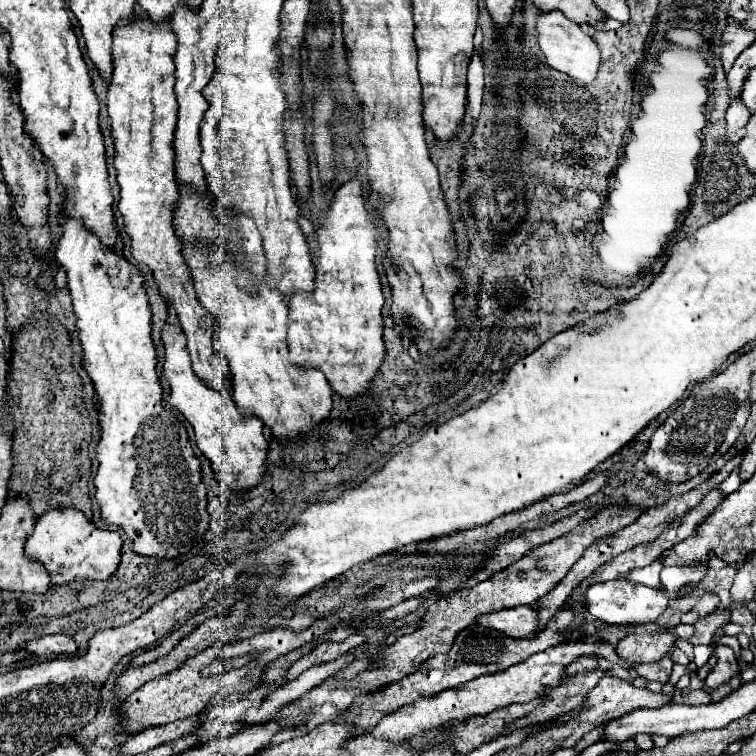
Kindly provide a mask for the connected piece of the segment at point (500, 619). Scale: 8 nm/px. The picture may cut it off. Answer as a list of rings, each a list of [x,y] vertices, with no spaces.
[[[515,606],[511,610],[477,616],[475,624],[487,630],[497,630],[509,638],[531,638],[535,636],[533,630],[537,624],[537,612],[531,606]]]

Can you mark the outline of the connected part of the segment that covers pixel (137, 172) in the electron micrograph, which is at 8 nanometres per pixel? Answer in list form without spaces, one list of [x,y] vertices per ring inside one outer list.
[[[141,14],[127,26],[119,26],[113,32],[115,70],[107,92],[107,108],[115,144],[113,164],[121,188],[117,208],[125,218],[133,258],[153,270],[159,294],[177,314],[179,326],[187,336],[195,376],[209,388],[231,394],[229,366],[219,366],[219,356],[213,350],[213,318],[207,310],[203,310],[203,306],[199,306],[189,266],[183,262],[183,242],[173,228],[173,210],[179,200],[179,186],[173,174],[173,132],[177,124],[177,102],[173,92],[175,50],[177,46],[175,34],[171,34],[171,22],[151,26],[151,22],[147,22]]]

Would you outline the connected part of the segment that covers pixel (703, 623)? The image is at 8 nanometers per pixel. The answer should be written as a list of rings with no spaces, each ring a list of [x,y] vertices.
[[[719,606],[717,614],[711,614],[709,618],[703,618],[703,620],[699,620],[695,624],[695,634],[689,638],[689,642],[693,646],[697,646],[697,644],[709,644],[711,638],[713,638],[713,634],[715,634],[715,630],[721,626],[719,622],[727,622],[727,618],[723,618],[723,614],[721,614],[723,608],[725,606]]]

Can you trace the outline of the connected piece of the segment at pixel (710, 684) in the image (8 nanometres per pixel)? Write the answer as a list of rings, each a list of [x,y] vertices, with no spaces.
[[[723,646],[723,650],[715,650],[715,656],[717,656],[717,664],[711,670],[711,674],[707,676],[707,688],[711,688],[711,690],[721,686],[721,682],[735,678],[741,670],[739,662],[729,646]]]

